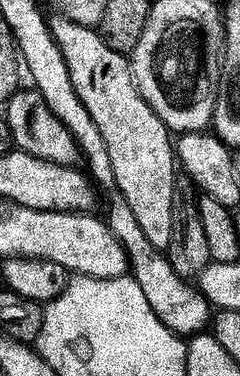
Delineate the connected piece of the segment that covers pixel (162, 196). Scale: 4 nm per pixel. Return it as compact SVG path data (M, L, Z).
M56 16L51 19L50 27L65 57L74 90L106 142L116 177L115 189L129 204L150 244L156 250L167 251L170 236L174 236L172 225L178 177L173 135L154 108L146 104L136 86L132 63L125 55L114 52L91 26L79 26L69 18Z

